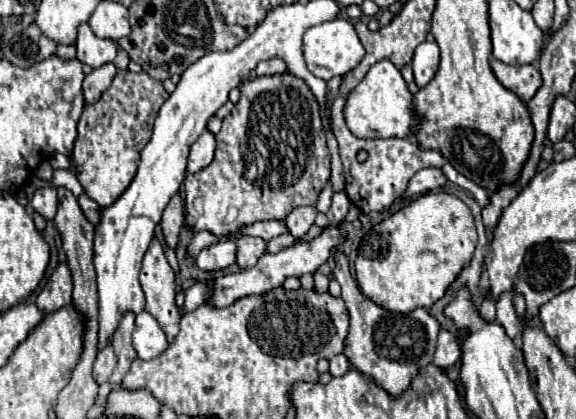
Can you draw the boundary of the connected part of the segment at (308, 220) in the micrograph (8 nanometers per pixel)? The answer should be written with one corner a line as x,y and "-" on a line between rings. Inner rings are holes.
301,206
301,208
295,208
287,218
285,218
285,224
289,228
289,232
299,240
303,234
307,234
307,230
313,226
315,222
315,216
317,216
317,210
313,206

